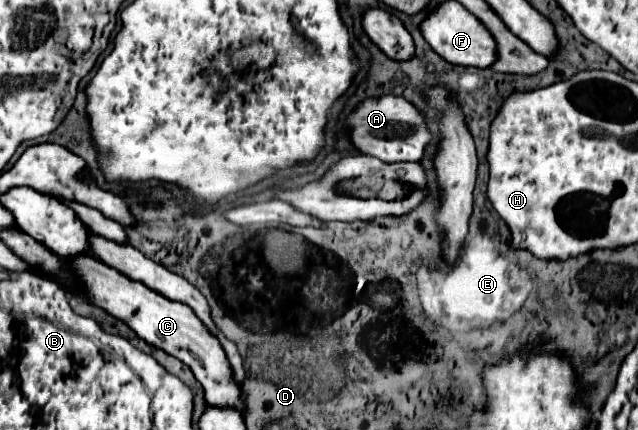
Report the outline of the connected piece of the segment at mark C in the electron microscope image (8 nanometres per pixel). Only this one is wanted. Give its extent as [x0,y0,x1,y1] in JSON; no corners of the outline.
[69,254,245,412]

